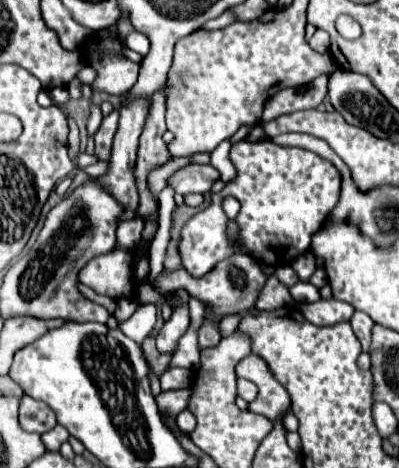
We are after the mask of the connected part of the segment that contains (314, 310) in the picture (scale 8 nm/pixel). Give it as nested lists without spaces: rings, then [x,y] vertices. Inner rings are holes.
[[[320,299],[316,303],[300,305],[300,311],[314,325],[334,325],[340,321],[350,321],[356,309],[338,299]]]

